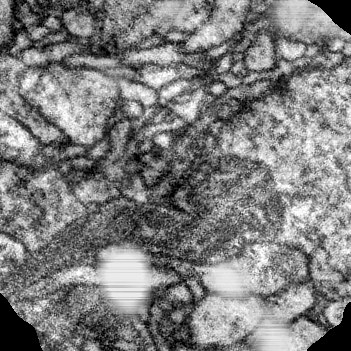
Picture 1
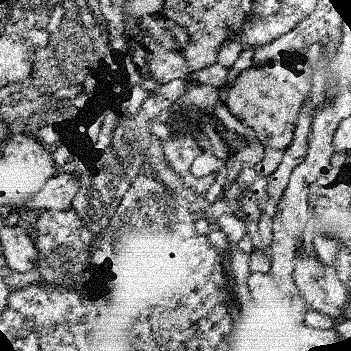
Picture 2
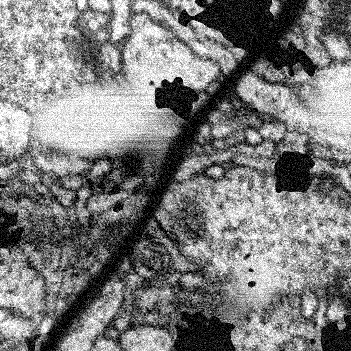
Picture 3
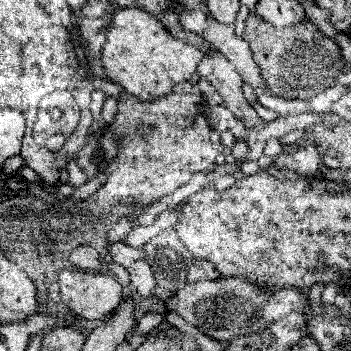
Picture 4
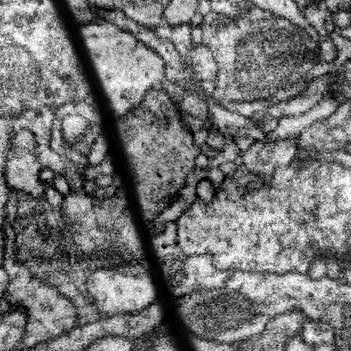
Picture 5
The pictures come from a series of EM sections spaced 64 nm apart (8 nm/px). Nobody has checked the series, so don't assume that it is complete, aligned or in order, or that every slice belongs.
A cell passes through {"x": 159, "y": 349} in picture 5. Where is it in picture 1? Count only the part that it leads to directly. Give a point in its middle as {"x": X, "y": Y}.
{"x": 303, "y": 342}

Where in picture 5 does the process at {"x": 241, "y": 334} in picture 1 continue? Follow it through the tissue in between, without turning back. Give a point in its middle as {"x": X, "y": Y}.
{"x": 117, "y": 294}

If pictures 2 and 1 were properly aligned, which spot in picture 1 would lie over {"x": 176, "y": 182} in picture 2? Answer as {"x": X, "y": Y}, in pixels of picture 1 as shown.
{"x": 182, "y": 173}

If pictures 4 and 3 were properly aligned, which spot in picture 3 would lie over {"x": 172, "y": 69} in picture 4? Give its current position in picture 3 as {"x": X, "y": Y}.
{"x": 187, "y": 77}

